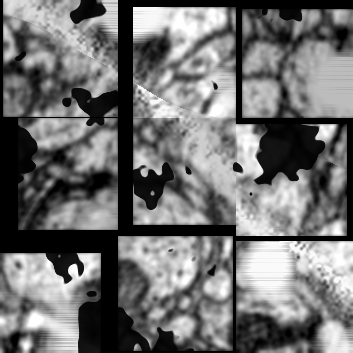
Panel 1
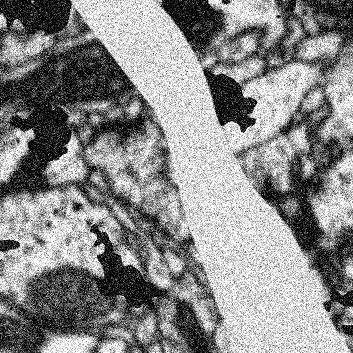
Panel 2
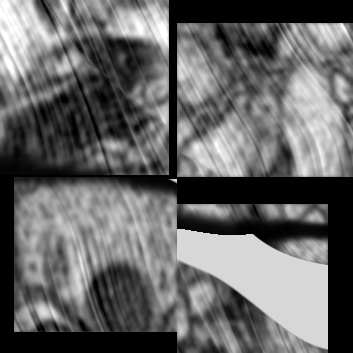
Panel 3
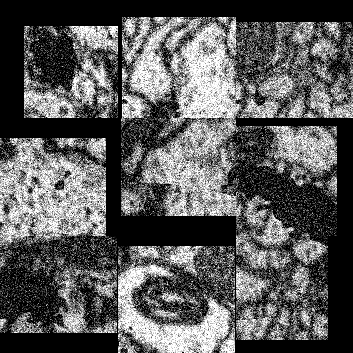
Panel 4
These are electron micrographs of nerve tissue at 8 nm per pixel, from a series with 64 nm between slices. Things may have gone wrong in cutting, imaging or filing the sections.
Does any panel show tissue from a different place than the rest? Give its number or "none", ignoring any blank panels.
none

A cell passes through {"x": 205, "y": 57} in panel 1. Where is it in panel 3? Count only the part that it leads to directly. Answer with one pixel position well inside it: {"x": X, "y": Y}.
{"x": 159, "y": 89}

